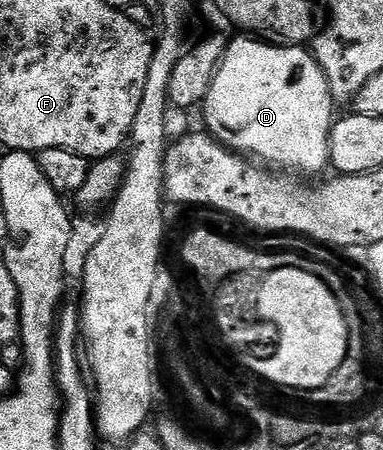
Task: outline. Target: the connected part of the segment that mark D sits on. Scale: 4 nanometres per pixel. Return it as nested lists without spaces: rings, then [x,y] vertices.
[[[259,38],[243,39],[247,40],[230,41],[222,64],[212,78],[206,99],[201,104],[201,113],[207,119],[206,131],[231,151],[248,158],[258,158],[267,166],[284,164],[287,167],[284,169],[295,174],[319,172],[323,167],[326,169],[329,164],[333,101],[329,82],[314,55],[303,46],[280,46]]]

